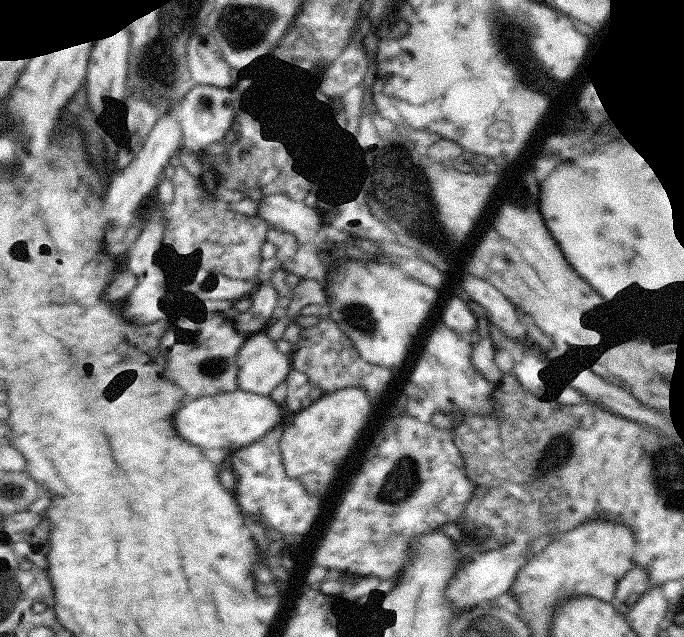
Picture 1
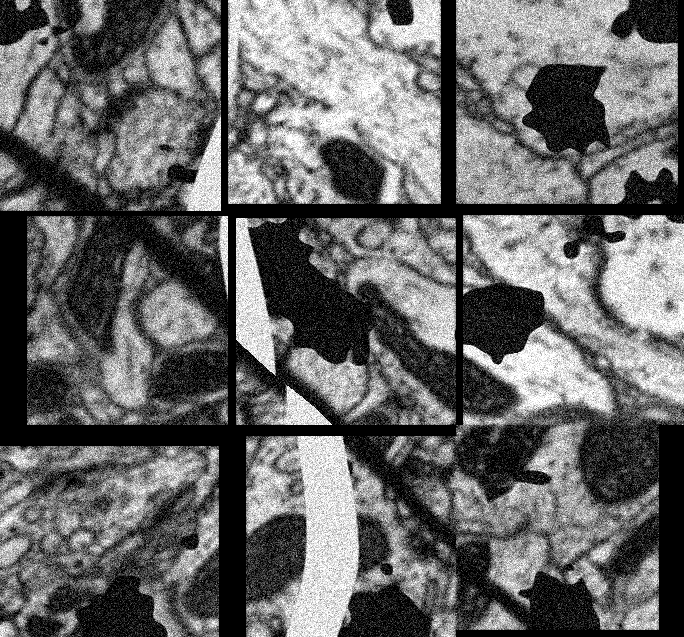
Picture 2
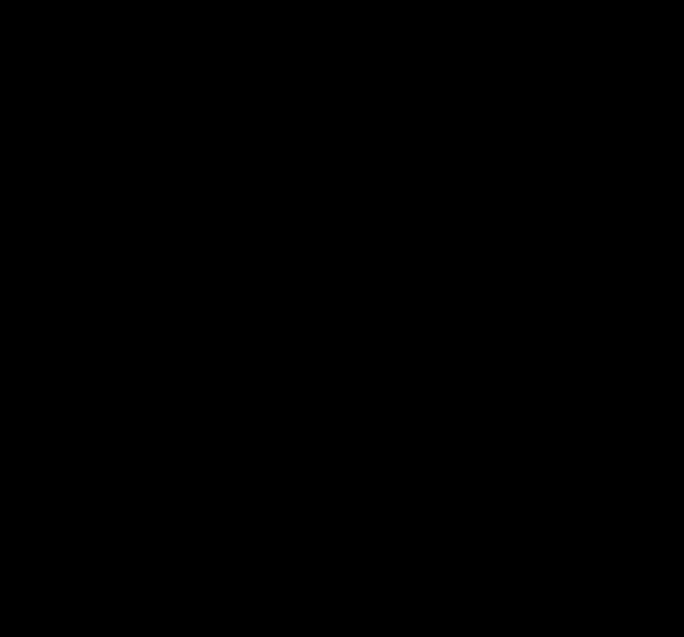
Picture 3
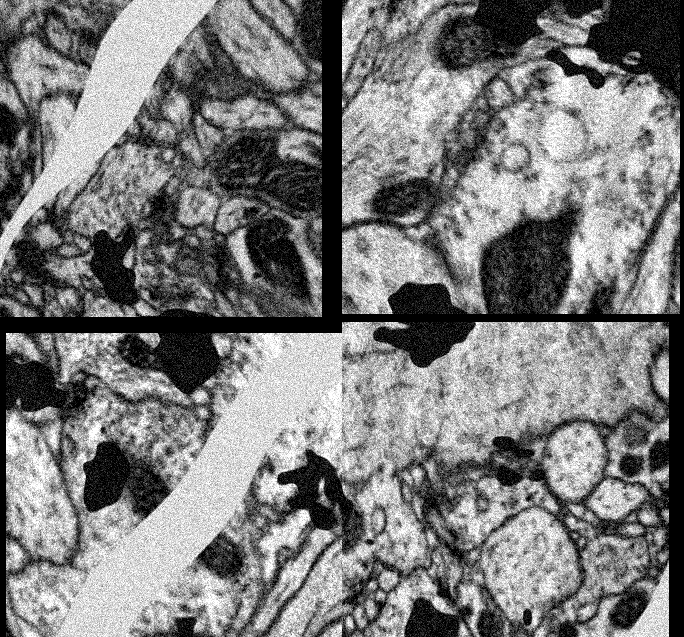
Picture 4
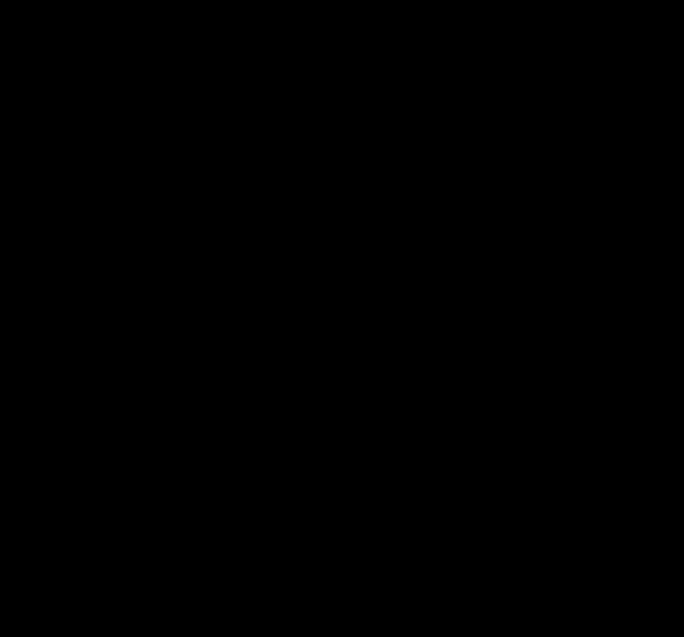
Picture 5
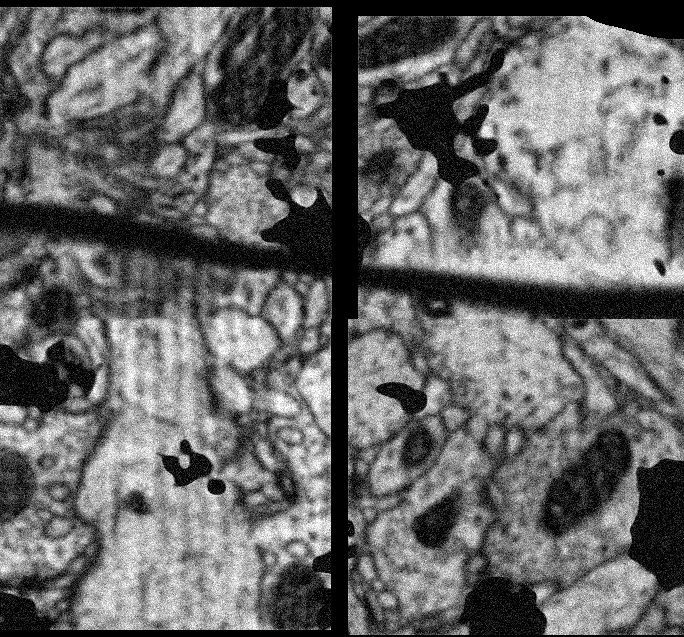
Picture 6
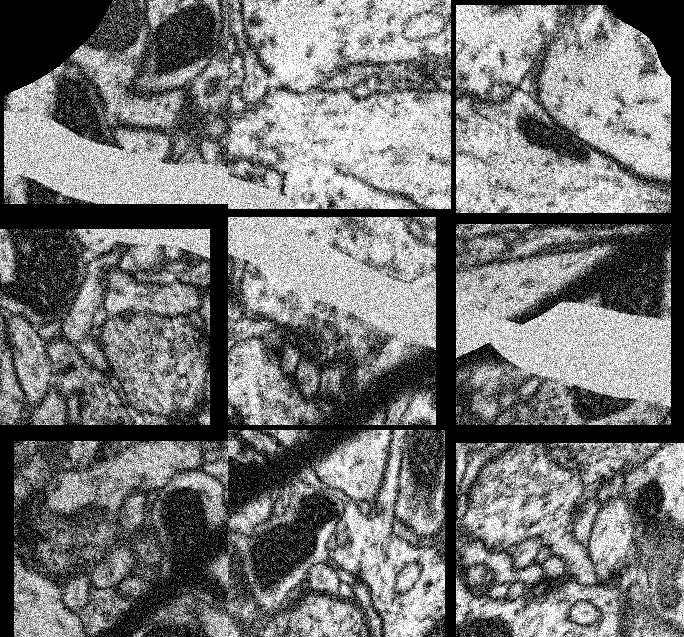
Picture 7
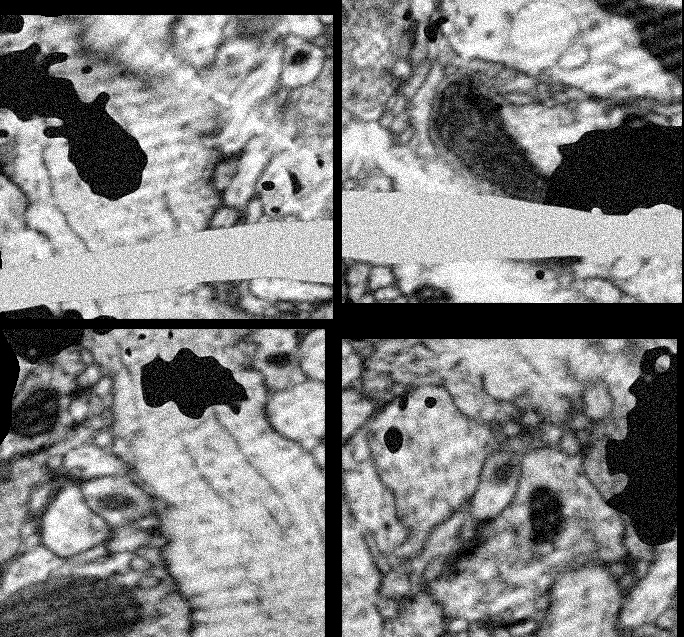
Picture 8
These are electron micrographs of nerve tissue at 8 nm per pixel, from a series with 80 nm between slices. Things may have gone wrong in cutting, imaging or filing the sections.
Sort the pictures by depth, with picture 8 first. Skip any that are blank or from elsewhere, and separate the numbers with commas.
8, 1, 4, 6, 7, 2

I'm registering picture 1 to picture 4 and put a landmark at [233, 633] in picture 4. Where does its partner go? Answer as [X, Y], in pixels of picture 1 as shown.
[636, 433]

